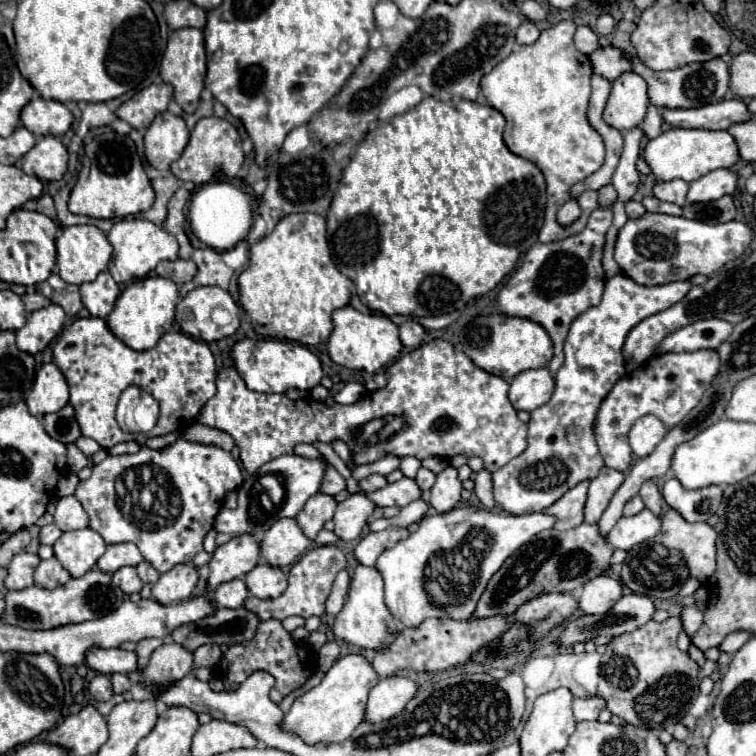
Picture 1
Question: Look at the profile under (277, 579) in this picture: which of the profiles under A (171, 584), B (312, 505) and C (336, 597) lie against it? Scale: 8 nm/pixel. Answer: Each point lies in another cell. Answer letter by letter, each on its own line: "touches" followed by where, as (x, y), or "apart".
A: apart
B: apart
C: apart

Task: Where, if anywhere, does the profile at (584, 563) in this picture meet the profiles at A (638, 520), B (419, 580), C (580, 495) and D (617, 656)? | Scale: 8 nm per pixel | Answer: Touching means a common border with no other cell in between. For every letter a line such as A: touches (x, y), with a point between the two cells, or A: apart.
A: touches (609, 543)
B: touches (502, 564)
C: touches (567, 529)
D: apart

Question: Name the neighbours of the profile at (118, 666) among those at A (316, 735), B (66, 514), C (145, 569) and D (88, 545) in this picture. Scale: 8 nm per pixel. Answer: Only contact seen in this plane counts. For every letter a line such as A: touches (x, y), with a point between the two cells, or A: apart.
A: apart
B: apart
C: apart
D: apart

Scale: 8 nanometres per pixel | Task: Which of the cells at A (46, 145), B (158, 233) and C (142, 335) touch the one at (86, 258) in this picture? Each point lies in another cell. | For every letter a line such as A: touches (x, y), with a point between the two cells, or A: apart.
A: apart
B: touches (112, 250)
C: apart

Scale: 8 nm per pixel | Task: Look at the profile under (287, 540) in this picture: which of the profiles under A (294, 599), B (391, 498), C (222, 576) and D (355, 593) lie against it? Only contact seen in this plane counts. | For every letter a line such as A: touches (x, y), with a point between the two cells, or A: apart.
A: touches (300, 557)
B: apart
C: touches (259, 551)
D: apart

